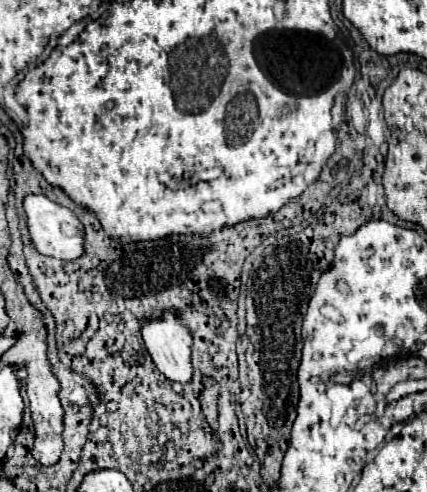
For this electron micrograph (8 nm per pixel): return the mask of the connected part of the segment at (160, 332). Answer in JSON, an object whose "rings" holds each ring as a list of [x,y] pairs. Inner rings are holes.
{"rings":[[[164,310],[160,318],[156,320],[148,320],[142,326],[142,340],[146,344],[148,354],[152,356],[156,368],[160,370],[160,374],[164,374],[168,380],[172,382],[180,382],[180,384],[188,384],[192,382],[194,376],[194,366],[192,366],[192,332],[190,328],[182,322],[182,318],[172,310]]]}

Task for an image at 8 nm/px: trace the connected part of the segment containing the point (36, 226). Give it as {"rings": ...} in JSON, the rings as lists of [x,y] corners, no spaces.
{"rings":[[[30,194],[24,198],[24,210],[28,216],[28,230],[32,244],[44,256],[60,258],[60,260],[78,260],[84,254],[84,224],[80,218],[66,206],[52,202],[42,194]]]}

